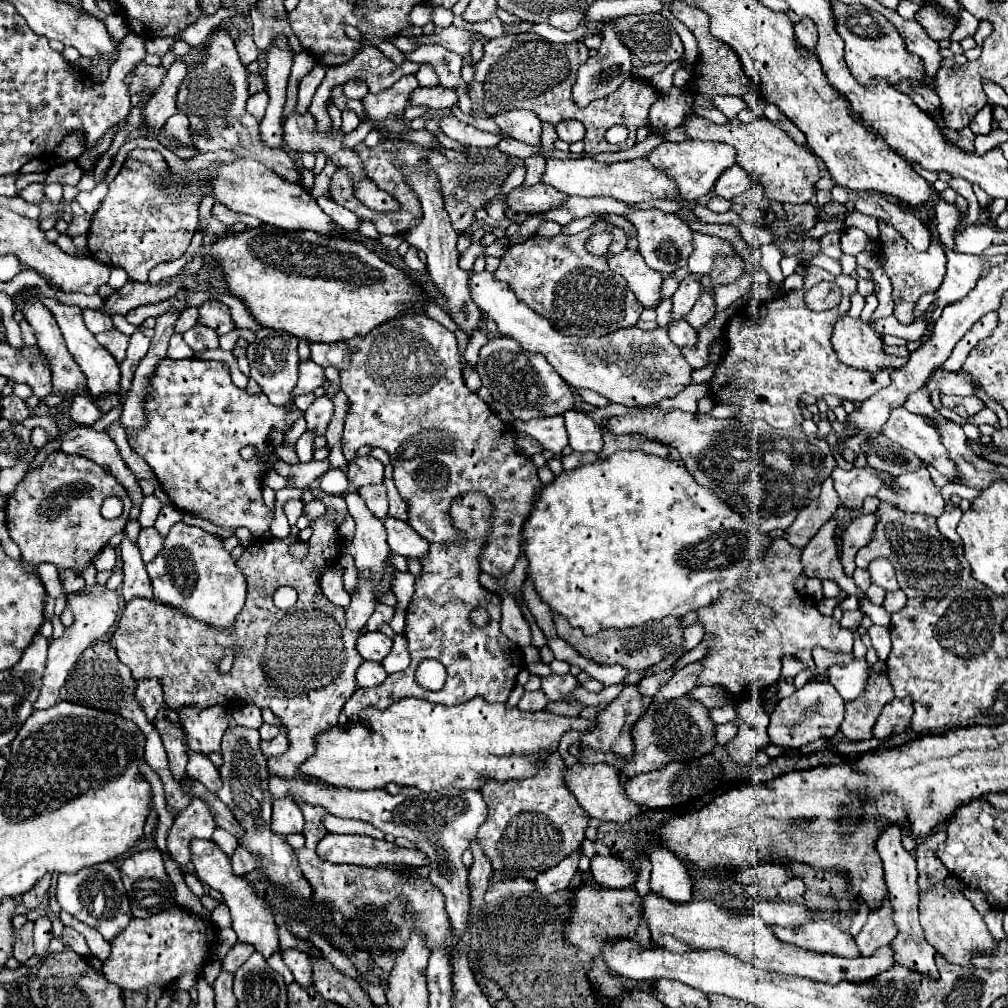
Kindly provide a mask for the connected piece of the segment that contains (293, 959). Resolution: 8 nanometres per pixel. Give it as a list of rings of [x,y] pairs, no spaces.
[[[288,948],[288,950],[282,952],[282,958],[284,958],[286,966],[292,970],[294,980],[300,986],[306,986],[306,988],[312,986],[312,962],[310,962],[310,958],[304,952]]]

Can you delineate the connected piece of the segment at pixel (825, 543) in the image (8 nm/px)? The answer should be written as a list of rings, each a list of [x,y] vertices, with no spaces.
[[[834,520],[826,522],[814,534],[814,538],[802,548],[802,554],[800,554],[802,574],[806,574],[808,578],[816,578],[820,582],[832,580],[844,592],[856,594],[858,598],[862,598],[860,590],[856,588],[852,578],[848,578],[844,574],[842,566],[838,566],[838,548],[836,548],[836,542],[834,542],[834,528],[836,528]]]

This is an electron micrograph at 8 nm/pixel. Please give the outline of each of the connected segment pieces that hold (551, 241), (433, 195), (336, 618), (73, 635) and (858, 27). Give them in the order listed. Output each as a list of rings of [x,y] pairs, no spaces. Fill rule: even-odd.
[[[604,220],[576,236],[558,234],[554,238],[544,238],[534,234],[520,244],[508,246],[494,278],[506,282],[520,302],[550,320],[556,330],[562,330],[562,334],[610,334],[618,328],[634,326],[644,310],[628,288],[628,282],[608,268],[610,254],[624,250],[626,242],[626,232],[614,224],[606,224]],[[604,230],[612,230],[614,234],[610,252],[606,256],[588,254],[584,242],[590,234]]]
[[[414,174],[414,178],[410,178],[410,186],[414,186],[420,202],[422,202],[422,212],[424,212],[424,218],[422,222],[410,230],[404,240],[414,246],[414,248],[420,248],[426,252],[428,260],[426,260],[426,266],[428,266],[428,274],[432,276],[436,288],[444,294],[446,298],[446,306],[448,306],[448,312],[450,312],[450,318],[466,332],[474,332],[474,330],[480,330],[482,326],[482,320],[480,320],[480,308],[474,304],[474,300],[470,298],[470,292],[468,292],[468,278],[472,272],[462,272],[458,268],[458,258],[460,258],[460,252],[456,248],[456,240],[458,240],[458,234],[454,232],[454,228],[450,226],[450,216],[446,214],[444,210],[444,202],[442,202],[442,196],[438,196],[438,182],[434,182],[434,178],[426,178],[424,176],[418,176]]]
[[[326,494],[322,502],[328,508],[336,510],[336,518],[330,520],[326,516],[320,516],[312,522],[314,534],[308,540],[308,556],[304,560],[296,560],[290,556],[288,548],[298,542],[296,536],[288,536],[284,540],[272,538],[272,540],[256,540],[250,548],[244,550],[242,558],[238,560],[240,570],[246,576],[248,582],[248,598],[242,608],[242,612],[236,616],[232,628],[214,628],[202,622],[194,622],[192,616],[188,616],[184,610],[166,606],[156,600],[148,598],[134,598],[126,604],[124,614],[118,622],[118,628],[112,636],[112,646],[118,646],[118,658],[132,670],[132,676],[136,680],[144,678],[158,678],[164,684],[164,700],[170,710],[180,710],[186,704],[198,704],[202,708],[208,706],[226,706],[228,710],[234,710],[234,706],[246,706],[254,704],[258,708],[270,708],[276,718],[282,720],[288,736],[288,750],[280,756],[274,756],[268,760],[268,770],[272,774],[286,774],[286,778],[298,778],[298,766],[314,752],[314,734],[320,734],[322,730],[328,730],[338,722],[338,716],[344,708],[344,704],[350,700],[350,696],[356,690],[356,670],[364,662],[358,658],[358,650],[354,650],[354,642],[358,632],[346,630],[344,624],[344,608],[334,606],[320,590],[320,576],[326,572],[326,568],[332,568],[338,564],[342,554],[342,540],[338,534],[338,526],[346,516],[346,502],[342,496]],[[280,586],[292,586],[298,592],[298,602],[290,610],[278,610],[272,602],[272,594]],[[232,648],[234,650],[234,664],[232,670],[222,674],[218,672],[218,654]]]
[[[100,584],[85,586],[82,590],[68,596],[68,604],[70,604],[70,608],[74,612],[76,622],[70,628],[64,630],[62,638],[50,642],[46,668],[44,668],[44,674],[42,674],[42,688],[40,688],[40,694],[38,694],[36,702],[34,702],[34,710],[46,710],[46,708],[50,708],[50,706],[54,706],[58,702],[58,692],[64,686],[64,682],[68,678],[68,672],[76,664],[80,654],[92,642],[104,638],[108,634],[108,630],[114,626],[116,614],[118,614],[118,592]]]
[[[832,2],[832,16],[836,22],[836,32],[844,40],[844,60],[852,74],[862,82],[864,86],[872,78],[882,78],[888,84],[894,84],[902,78],[926,82],[926,86],[934,88],[934,78],[924,78],[924,66],[922,60],[906,50],[906,44],[892,22],[882,18],[882,14],[858,6],[858,4],[844,4],[844,2]]]

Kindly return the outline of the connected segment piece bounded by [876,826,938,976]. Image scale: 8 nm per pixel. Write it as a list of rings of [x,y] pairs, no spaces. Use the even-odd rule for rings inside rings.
[[[890,826],[886,828],[886,832],[878,838],[876,842],[876,850],[878,856],[884,862],[884,880],[890,892],[890,904],[892,904],[892,916],[894,916],[894,924],[898,928],[896,938],[892,940],[892,948],[896,950],[894,954],[894,962],[896,964],[904,964],[906,968],[914,968],[918,972],[930,972],[930,974],[938,974],[936,964],[934,964],[934,956],[936,950],[926,942],[924,934],[922,934],[922,926],[918,926],[918,870],[916,870],[916,860],[910,852],[904,850],[902,846],[902,834],[900,828]]]

